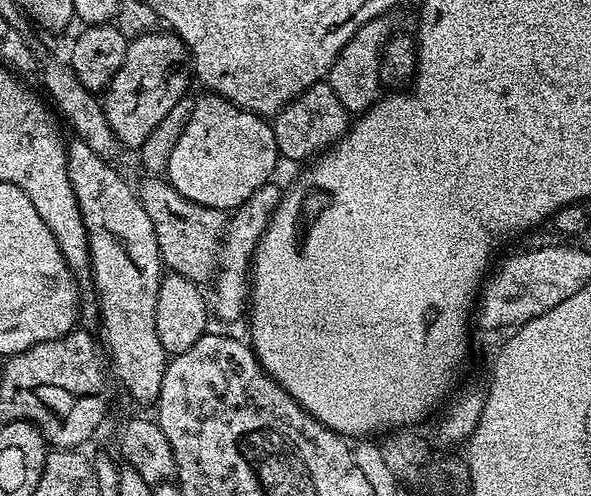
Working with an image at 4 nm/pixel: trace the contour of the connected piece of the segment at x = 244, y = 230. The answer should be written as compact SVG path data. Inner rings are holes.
M269 182L260 187L260 189L257 190L254 194L250 194L250 198L248 201L246 201L244 204L241 204L239 208L235 209L231 213L230 219L228 221L228 226L224 230L224 238L220 241L220 266L219 269L214 277L214 285L216 284L216 312L214 308L214 316L216 319L216 316L220 320L240 320L243 321L246 316L246 309L249 307L250 304L250 269L252 266L253 259L256 254L256 247L258 246L258 242L262 238L262 234L266 230L266 226L269 224L269 222L272 220L272 214L275 212L276 207L278 206L278 202L280 201L282 195L282 188L279 188L278 185L276 185L276 182Z

